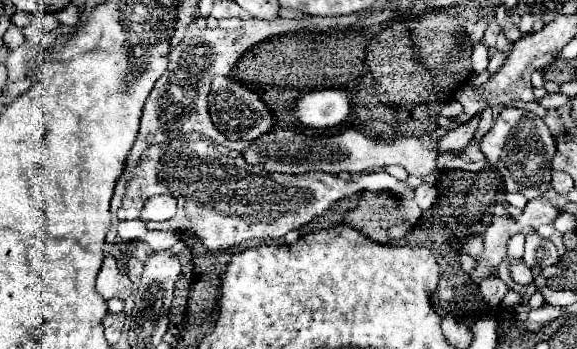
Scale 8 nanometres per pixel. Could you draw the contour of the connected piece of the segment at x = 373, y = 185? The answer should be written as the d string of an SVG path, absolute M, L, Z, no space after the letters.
M185 135L147 147L127 183L117 218L137 219L149 197L157 193L173 195L177 199L175 217L161 223L149 221L145 227L171 233L195 233L209 251L221 251L251 239L281 239L285 233L303 227L313 217L327 211L339 199L363 189L374 192L389 188L407 199L413 199L415 195L407 181L397 180L387 172L365 175L364 183L367 184L361 187L360 183L337 179L335 175L319 171L305 175L269 173L261 165L249 165L239 151L227 149L213 139Z

